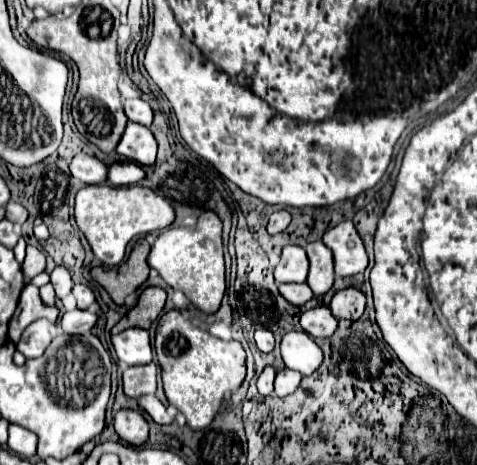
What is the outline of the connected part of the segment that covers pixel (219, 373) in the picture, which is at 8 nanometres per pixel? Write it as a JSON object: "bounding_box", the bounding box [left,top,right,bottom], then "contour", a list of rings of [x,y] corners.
{"bounding_box":[156,310,246,430],"contour":[[[170,310],[160,318],[156,328],[156,354],[162,368],[166,398],[186,416],[192,430],[204,430],[210,426],[224,394],[236,390],[246,376],[246,352],[240,342],[214,338],[196,328],[178,310]]]}

